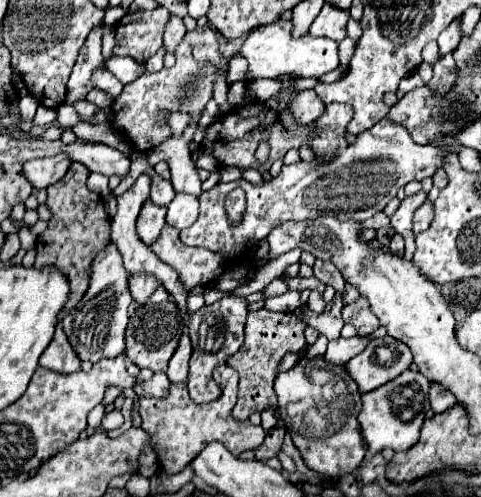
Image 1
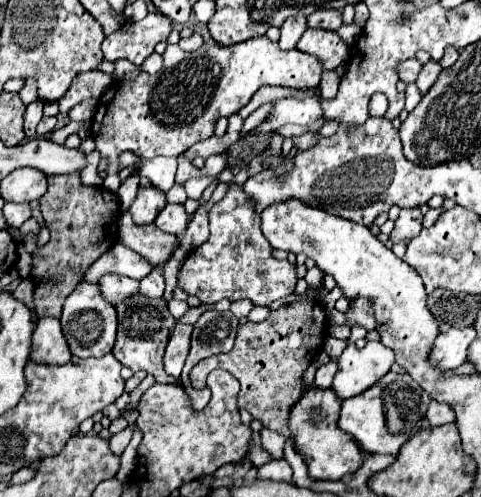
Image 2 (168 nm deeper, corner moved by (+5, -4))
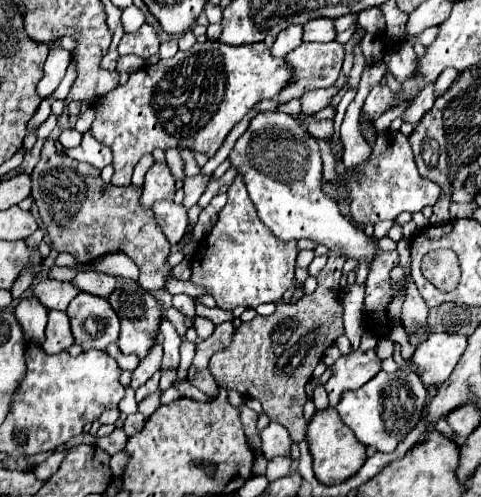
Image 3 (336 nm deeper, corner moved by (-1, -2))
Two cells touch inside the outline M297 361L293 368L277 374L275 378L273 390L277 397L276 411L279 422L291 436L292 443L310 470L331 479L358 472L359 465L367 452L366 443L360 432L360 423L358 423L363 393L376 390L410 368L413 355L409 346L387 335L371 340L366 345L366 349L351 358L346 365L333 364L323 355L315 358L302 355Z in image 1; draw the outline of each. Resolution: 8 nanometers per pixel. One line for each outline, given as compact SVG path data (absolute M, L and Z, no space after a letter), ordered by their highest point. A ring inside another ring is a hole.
M390 335L373 339L366 345L366 349L351 358L346 364L348 373L356 380L360 392L366 393L383 386L388 381L402 374L402 371L408 370L413 363L412 352L406 344L396 340Z
M302 355L290 370L276 375L273 390L277 397L277 417L291 436L292 443L300 452L310 470L331 479L338 479L350 473L356 473L367 452L367 446L360 432L358 413L362 410L362 396L356 380L348 373L346 365L333 364L321 355L308 358Z

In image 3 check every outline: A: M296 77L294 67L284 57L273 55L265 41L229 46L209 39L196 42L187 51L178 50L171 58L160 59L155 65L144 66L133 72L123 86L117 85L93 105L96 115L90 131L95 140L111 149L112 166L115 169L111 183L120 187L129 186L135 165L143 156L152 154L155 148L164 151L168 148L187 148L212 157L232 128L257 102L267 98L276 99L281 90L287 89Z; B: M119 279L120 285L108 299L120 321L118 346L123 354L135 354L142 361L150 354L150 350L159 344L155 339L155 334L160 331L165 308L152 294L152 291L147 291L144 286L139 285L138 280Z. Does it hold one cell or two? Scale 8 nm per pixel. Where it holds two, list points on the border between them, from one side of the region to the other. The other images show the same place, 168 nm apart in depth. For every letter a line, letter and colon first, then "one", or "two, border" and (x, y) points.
A: one
B: one

